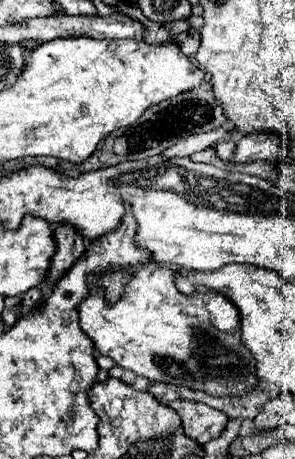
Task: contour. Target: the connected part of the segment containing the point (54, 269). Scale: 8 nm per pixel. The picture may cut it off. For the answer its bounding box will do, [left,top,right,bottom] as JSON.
[46,224,86,286]

